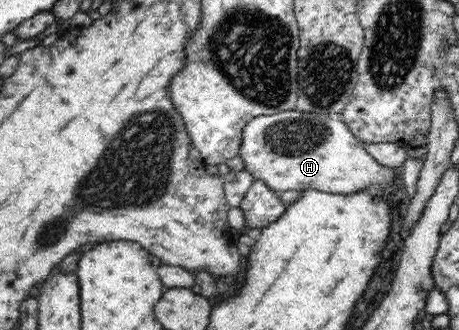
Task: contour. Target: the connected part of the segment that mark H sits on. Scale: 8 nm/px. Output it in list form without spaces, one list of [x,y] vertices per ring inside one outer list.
[[[285,110],[279,114],[261,115],[247,122],[243,132],[241,132],[240,156],[244,161],[245,168],[243,170],[251,173],[255,180],[262,180],[271,187],[275,192],[287,192],[287,190],[320,190],[321,192],[331,192],[333,194],[355,194],[359,190],[367,190],[367,188],[375,188],[379,192],[391,188],[397,182],[397,172],[384,164],[379,164],[373,156],[370,156],[364,149],[358,138],[349,130],[346,122],[343,122],[340,116],[317,114],[311,112],[301,112],[299,110]]]

